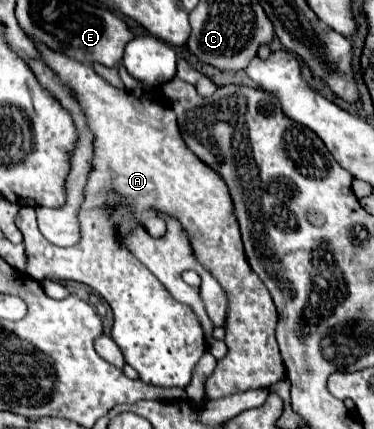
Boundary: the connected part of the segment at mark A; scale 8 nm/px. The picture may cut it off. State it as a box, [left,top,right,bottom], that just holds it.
[16,43,284,399]

